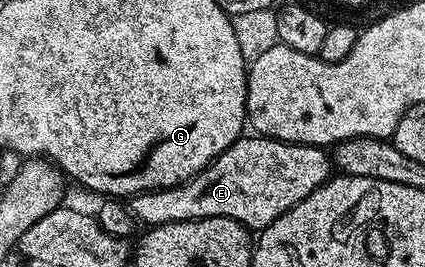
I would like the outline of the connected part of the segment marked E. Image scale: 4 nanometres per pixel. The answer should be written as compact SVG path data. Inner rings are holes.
M257 133L251 134L251 136L251 139L249 139L249 137L237 139L228 149L224 149L224 153L220 153L220 157L213 159L203 171L196 173L188 181L184 181L175 187L165 187L159 191L145 191L144 193L133 196L133 198L129 200L128 206L135 220L137 220L139 224L146 223L145 226L151 228L159 227L160 225L168 225L176 221L192 221L193 219L203 219L204 217L228 217L229 219L236 220L238 223L243 223L248 229L261 229L268 225L272 225L272 221L276 221L278 217L291 211L296 204L300 201L304 201L304 197L308 197L308 193L312 193L319 185L331 178L332 159L323 148L310 147L306 143L285 143L279 139L267 139Z

